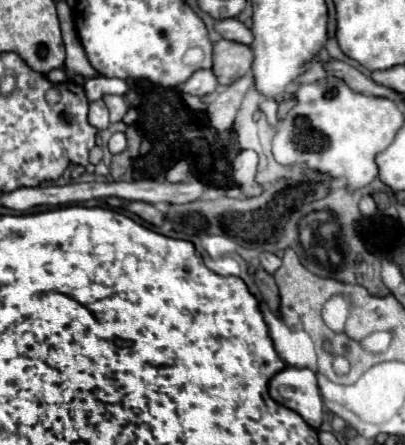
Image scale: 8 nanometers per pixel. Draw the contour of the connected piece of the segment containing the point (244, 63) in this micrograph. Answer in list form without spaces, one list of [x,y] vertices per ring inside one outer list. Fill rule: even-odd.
[[[219,40],[213,46],[213,72],[219,84],[233,84],[243,74],[251,72],[253,52],[249,46],[231,40]]]

